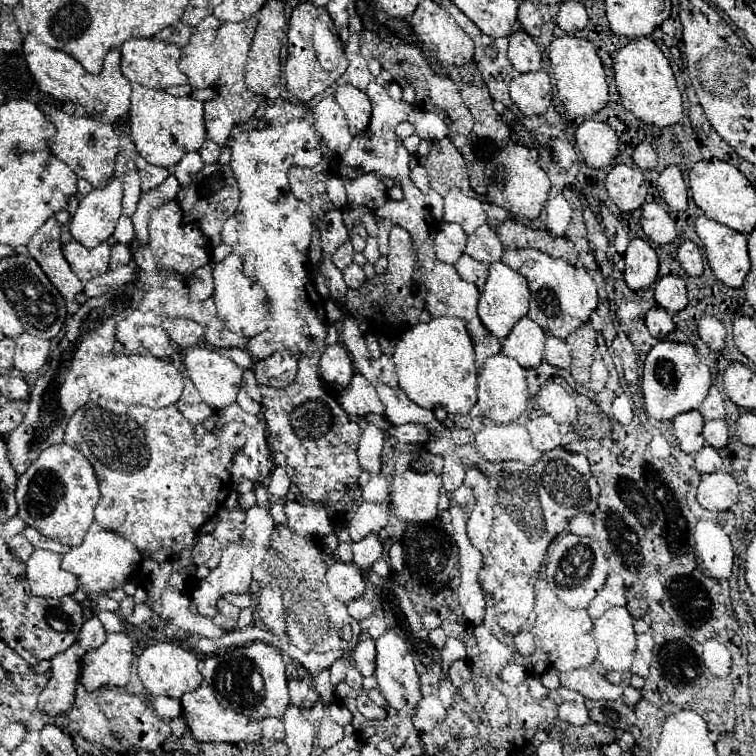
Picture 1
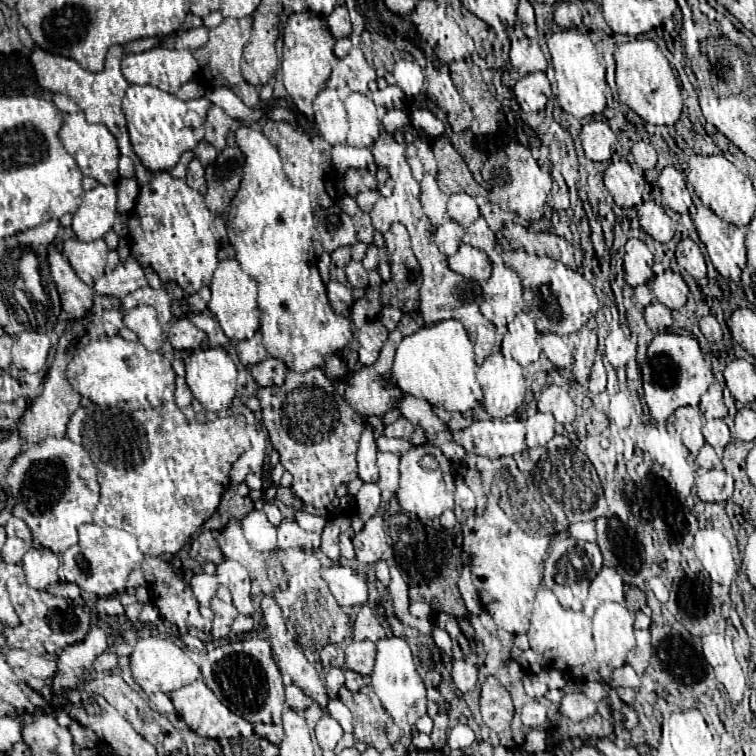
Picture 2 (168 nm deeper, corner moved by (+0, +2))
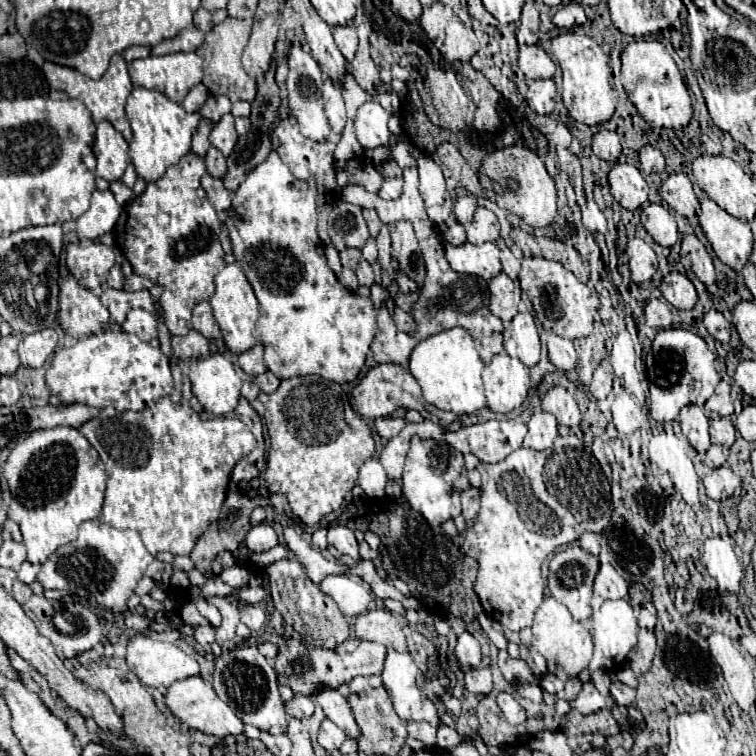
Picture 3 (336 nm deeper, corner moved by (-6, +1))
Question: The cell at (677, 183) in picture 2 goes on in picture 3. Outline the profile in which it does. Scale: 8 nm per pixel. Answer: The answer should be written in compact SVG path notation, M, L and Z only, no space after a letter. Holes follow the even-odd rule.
M685 173L669 175L663 181L661 197L667 201L667 205L675 213L679 213L687 219L695 219L695 207L699 201L697 201L697 197L693 193L693 185Z

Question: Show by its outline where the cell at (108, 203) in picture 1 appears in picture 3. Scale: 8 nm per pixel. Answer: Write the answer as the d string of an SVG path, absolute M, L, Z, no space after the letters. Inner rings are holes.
M93 191L91 207L77 219L77 237L79 239L97 239L109 233L121 215L121 205L115 201L113 193Z

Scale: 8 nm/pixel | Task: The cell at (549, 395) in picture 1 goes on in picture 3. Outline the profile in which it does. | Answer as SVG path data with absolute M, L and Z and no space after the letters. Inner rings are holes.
M551 387L541 403L543 403L543 411L549 411L557 417L559 425L565 425L565 427L579 425L581 413L579 413L579 407L577 407L573 395L567 393L567 389Z

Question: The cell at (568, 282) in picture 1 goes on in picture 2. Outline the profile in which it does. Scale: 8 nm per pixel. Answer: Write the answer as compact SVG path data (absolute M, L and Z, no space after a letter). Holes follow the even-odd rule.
M507 250L503 252L503 260L505 266L513 266L513 270L519 274L525 288L525 312L535 320L537 330L541 334L553 332L557 336L567 336L571 332L581 330L581 326L595 316L599 300L593 286L579 272L571 270L563 262L557 262L547 256L527 254L525 250Z

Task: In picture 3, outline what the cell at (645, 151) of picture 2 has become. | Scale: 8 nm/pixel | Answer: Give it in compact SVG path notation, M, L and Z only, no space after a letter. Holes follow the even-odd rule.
M645 145L639 151L639 161L641 161L641 169L649 175L649 173L663 173L665 171L665 157L661 155L659 149Z

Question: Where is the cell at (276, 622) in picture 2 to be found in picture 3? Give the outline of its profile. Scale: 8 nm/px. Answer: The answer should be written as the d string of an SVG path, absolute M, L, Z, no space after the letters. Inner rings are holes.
M323 689L323 691L319 691L315 695L315 701L323 707L325 715L347 733L347 737L351 737L351 739L359 737L359 727L355 723L351 707L349 707L347 699L339 691Z

